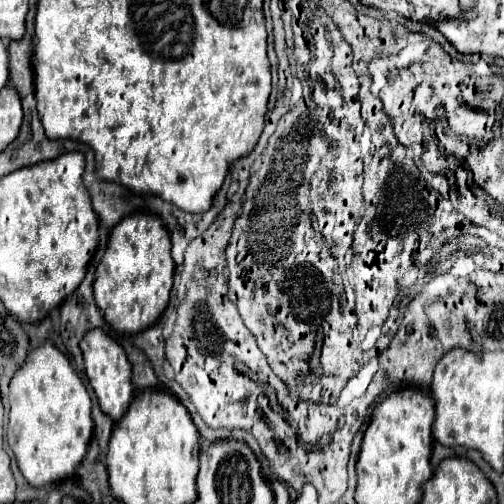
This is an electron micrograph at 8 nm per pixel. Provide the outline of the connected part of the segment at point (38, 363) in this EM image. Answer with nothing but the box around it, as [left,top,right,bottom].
[6,340,94,488]

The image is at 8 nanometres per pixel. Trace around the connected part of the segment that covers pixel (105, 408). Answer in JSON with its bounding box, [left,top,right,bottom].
[80,328,134,422]

